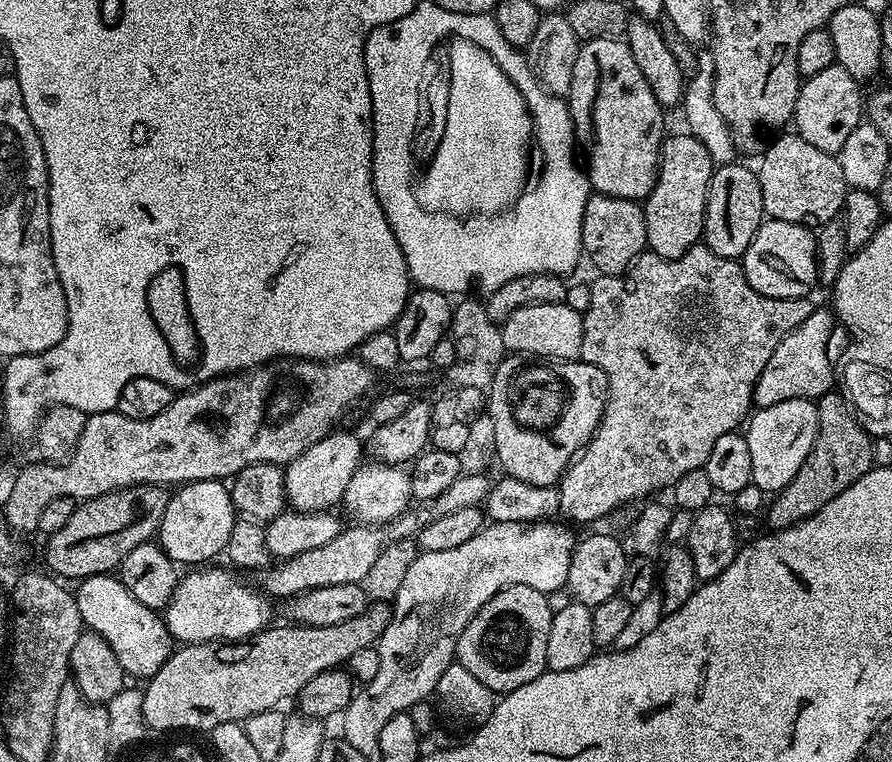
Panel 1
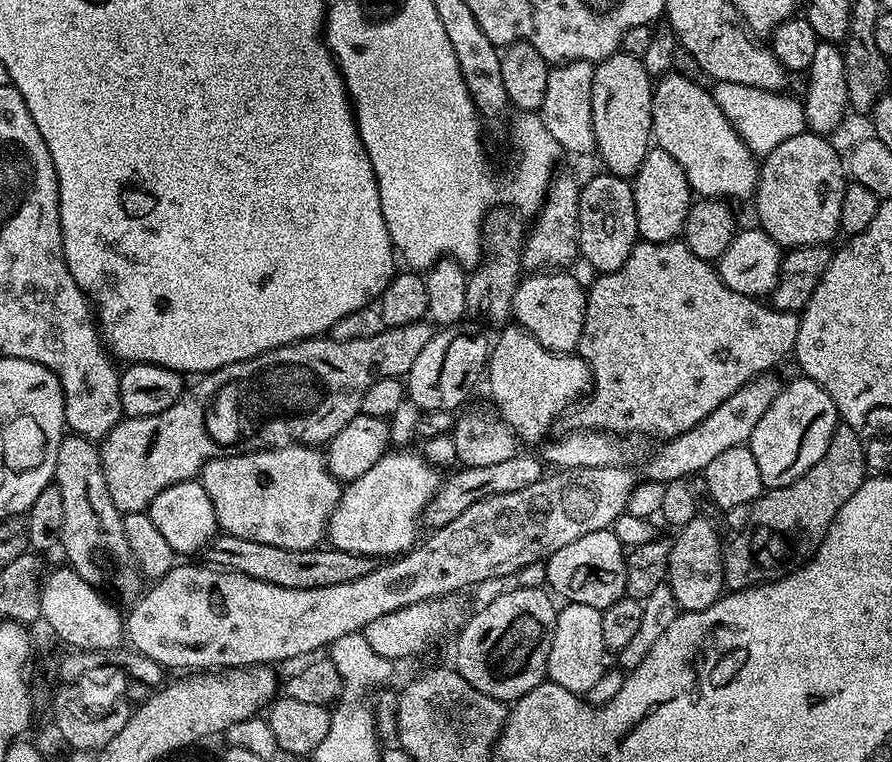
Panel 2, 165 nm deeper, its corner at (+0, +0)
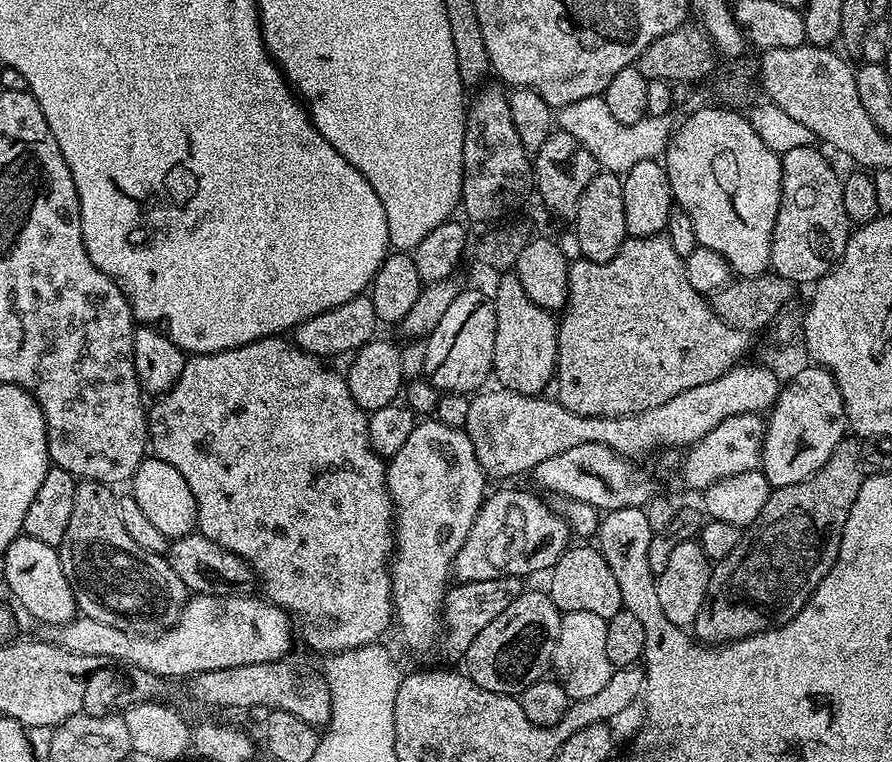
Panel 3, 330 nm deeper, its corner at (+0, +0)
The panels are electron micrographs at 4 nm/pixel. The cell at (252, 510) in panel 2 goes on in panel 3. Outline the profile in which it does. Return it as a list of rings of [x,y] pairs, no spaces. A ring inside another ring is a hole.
[[[283,335],[267,336],[246,346],[221,352],[201,356],[192,354],[185,359],[176,385],[159,397],[153,403],[156,405],[147,409],[146,415],[150,448],[155,459],[170,462],[170,466],[174,466],[174,470],[178,470],[178,474],[186,478],[186,483],[194,494],[196,527],[200,535],[210,538],[212,542],[218,542],[220,546],[226,546],[226,550],[244,559],[252,567],[258,588],[260,584],[264,591],[261,593],[271,604],[278,605],[294,617],[299,639],[301,636],[316,652],[331,654],[377,643],[381,639],[380,635],[391,624],[393,627],[390,557],[394,552],[394,509],[392,495],[388,492],[385,457],[372,449],[368,437],[369,413],[363,412],[358,402],[350,398],[347,379],[324,364],[327,363],[321,357],[303,352],[296,343]]]

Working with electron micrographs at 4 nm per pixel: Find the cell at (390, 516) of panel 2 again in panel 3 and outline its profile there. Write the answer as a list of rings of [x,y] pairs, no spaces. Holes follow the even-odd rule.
[[[434,418],[421,419],[416,428],[410,430],[410,438],[406,438],[402,450],[398,450],[398,454],[387,461],[386,471],[388,492],[392,495],[395,509],[394,555],[390,560],[394,616],[409,646],[424,648],[431,642],[432,636],[441,635],[442,609],[450,587],[452,563],[458,550],[462,550],[462,542],[466,534],[470,534],[470,526],[474,526],[474,518],[486,499],[486,475],[475,457],[471,438],[464,428],[446,426]]]

